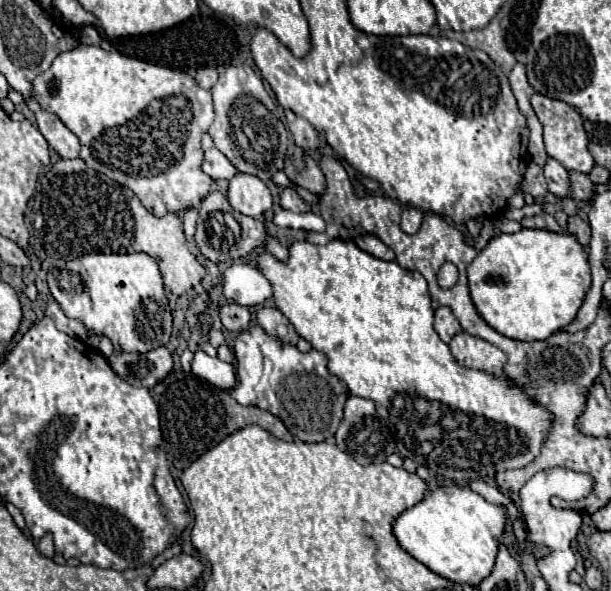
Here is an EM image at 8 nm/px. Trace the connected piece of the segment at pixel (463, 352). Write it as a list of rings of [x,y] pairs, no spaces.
[[[460,330],[452,342],[450,350],[456,356],[456,360],[466,368],[478,368],[486,370],[494,376],[502,376],[502,368],[506,364],[506,354],[498,350],[494,344],[488,344],[486,340],[480,340],[478,336],[472,336],[464,330]]]

